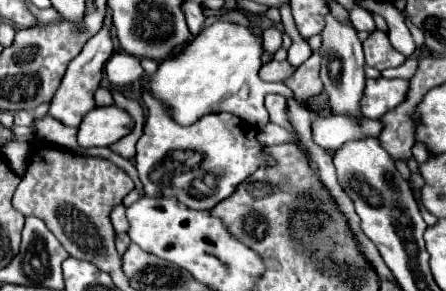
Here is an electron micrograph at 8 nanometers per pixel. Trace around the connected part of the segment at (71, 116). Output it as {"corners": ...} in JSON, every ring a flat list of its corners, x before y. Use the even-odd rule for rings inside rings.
{"corners":[[105,16,105,22,103,22,103,28,99,30,99,34,95,34,81,50,81,54,77,58,71,60,65,76,63,76,63,82,61,86,57,88,51,104,49,104,49,116,59,120,61,124,65,126,79,126,81,124,81,118,95,106,93,104,93,92,97,90,99,86,99,80,101,80,101,68,105,66,105,62,109,60,111,52,113,52,113,42,111,42,111,34,109,34,109,28,111,28,111,18]]}

